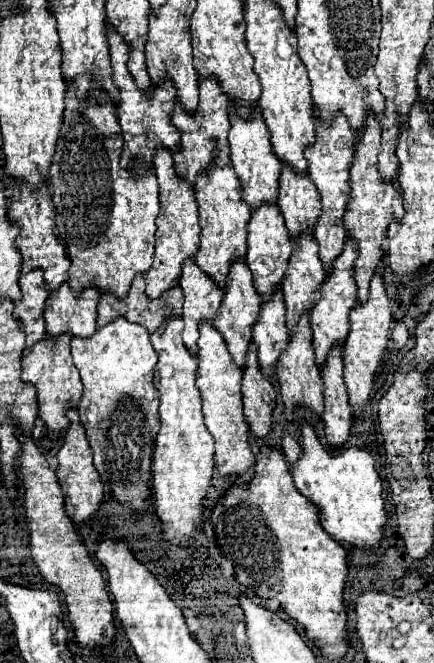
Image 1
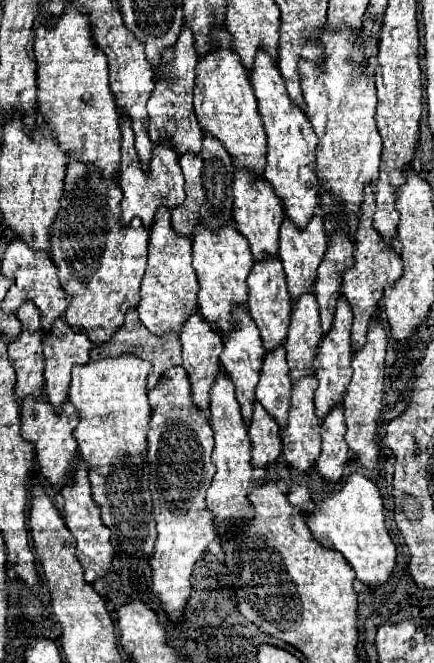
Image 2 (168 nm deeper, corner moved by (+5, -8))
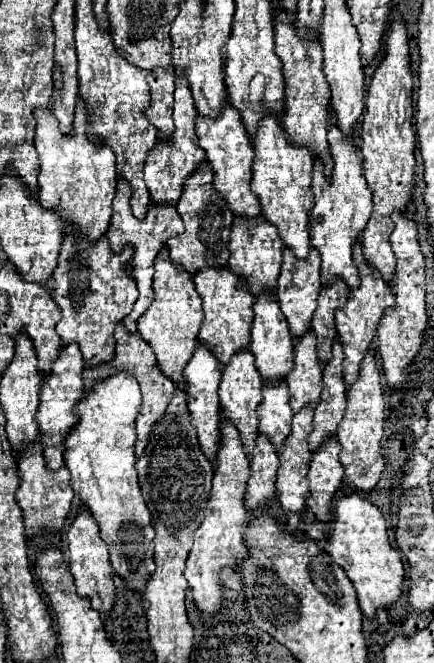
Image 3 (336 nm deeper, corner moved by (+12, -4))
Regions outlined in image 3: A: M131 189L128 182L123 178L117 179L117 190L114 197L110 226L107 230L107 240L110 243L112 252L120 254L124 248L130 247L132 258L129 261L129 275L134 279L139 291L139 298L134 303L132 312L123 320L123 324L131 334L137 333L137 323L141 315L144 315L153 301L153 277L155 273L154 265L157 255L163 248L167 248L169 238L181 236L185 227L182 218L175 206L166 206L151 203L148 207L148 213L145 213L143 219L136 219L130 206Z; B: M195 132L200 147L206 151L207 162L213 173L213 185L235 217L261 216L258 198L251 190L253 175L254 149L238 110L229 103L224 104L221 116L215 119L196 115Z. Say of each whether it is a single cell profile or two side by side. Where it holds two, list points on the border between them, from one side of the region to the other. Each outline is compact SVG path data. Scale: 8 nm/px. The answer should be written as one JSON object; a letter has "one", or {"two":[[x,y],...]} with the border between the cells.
{"A":"one","B":"one"}

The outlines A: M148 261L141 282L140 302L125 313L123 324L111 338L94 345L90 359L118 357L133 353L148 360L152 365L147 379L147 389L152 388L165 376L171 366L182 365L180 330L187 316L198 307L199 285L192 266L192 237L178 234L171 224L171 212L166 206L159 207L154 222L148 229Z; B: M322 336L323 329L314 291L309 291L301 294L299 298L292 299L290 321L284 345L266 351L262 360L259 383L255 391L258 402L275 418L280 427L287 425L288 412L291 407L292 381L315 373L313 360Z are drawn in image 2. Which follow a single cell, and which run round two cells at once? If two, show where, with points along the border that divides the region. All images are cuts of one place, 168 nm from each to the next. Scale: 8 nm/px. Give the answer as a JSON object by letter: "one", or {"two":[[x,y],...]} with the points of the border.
{"A":{"two":[[136,308],[139,320],[153,333],[157,335],[165,332],[179,333]]},"B":{"two":[[284,345],[283,349],[285,351],[288,375],[292,380]]}}

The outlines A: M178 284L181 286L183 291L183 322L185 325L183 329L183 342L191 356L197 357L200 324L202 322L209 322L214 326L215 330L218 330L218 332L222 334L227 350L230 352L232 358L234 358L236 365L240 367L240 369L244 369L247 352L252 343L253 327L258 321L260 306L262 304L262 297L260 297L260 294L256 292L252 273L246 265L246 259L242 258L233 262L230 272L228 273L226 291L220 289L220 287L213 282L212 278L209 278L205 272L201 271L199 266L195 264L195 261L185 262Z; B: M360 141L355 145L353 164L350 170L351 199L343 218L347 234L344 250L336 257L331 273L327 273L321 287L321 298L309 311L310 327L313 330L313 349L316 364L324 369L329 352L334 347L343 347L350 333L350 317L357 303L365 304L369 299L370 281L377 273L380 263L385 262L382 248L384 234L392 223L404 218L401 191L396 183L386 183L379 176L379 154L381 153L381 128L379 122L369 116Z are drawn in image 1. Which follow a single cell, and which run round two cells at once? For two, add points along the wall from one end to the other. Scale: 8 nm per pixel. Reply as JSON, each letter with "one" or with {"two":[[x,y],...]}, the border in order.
{"A":{"two":[[223,291],[218,312],[211,323]]},"B":{"two":[[348,240],[351,241],[356,251],[351,268],[356,284],[357,302]]}}

